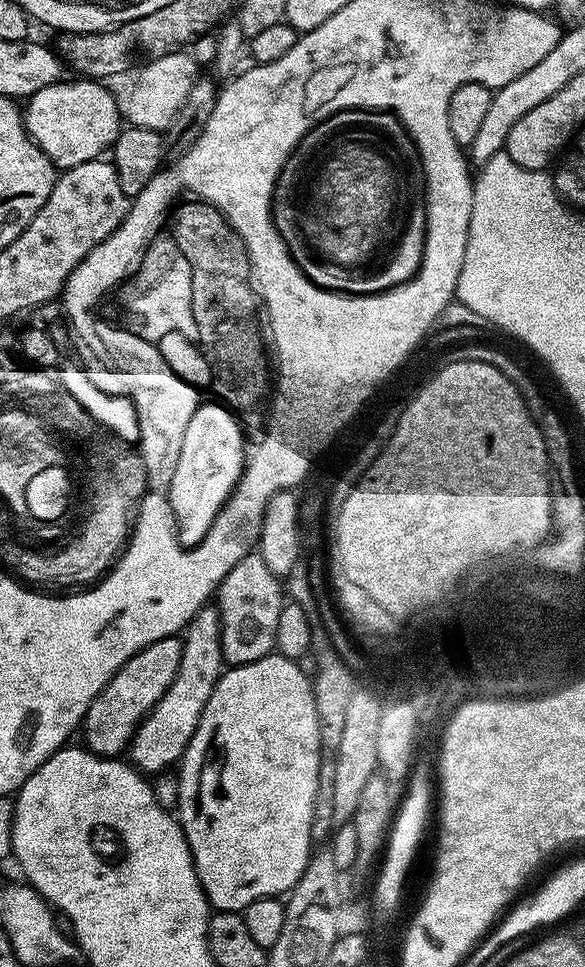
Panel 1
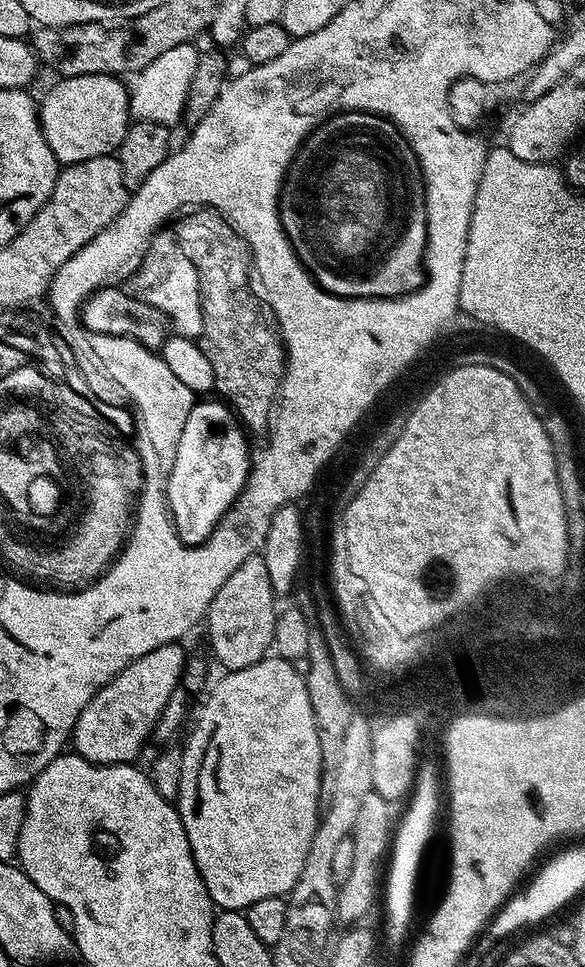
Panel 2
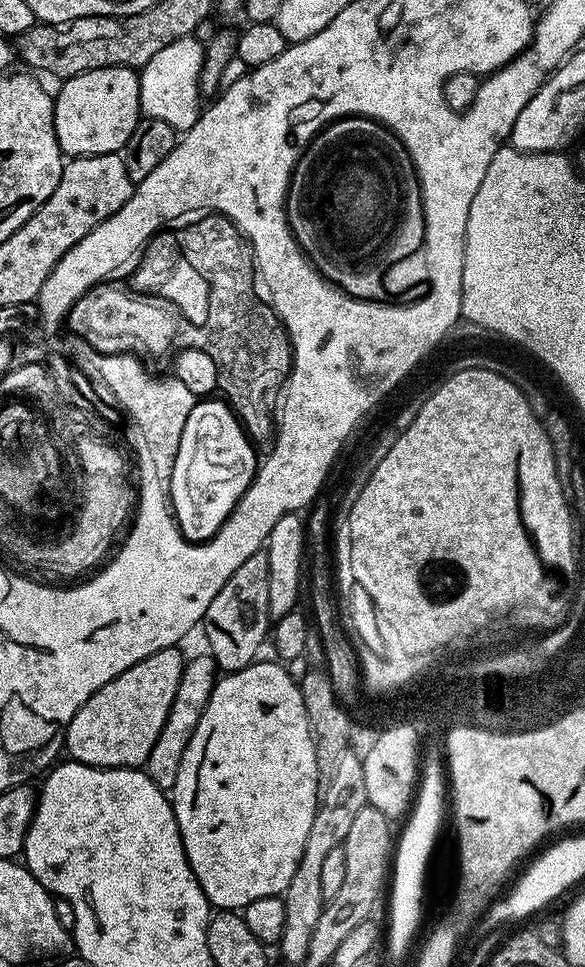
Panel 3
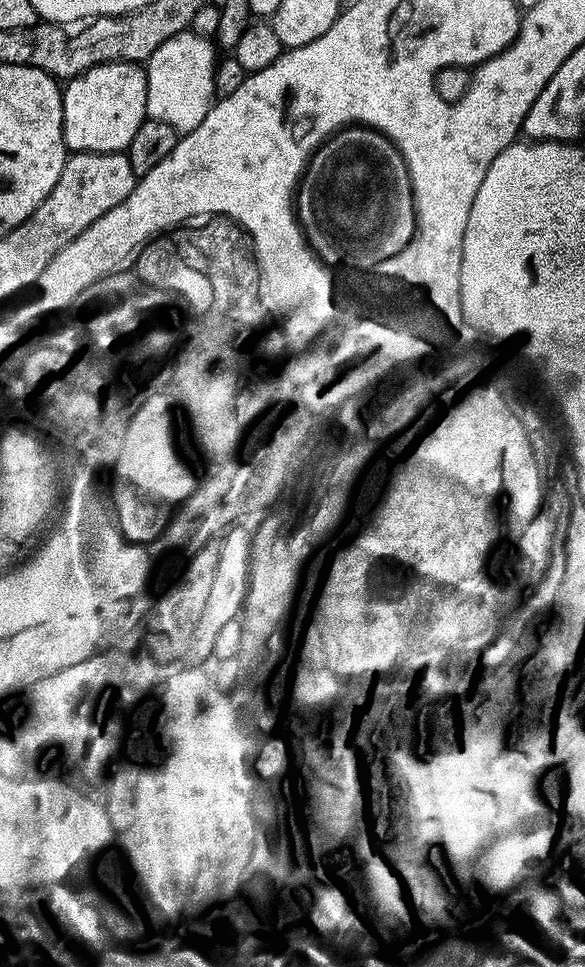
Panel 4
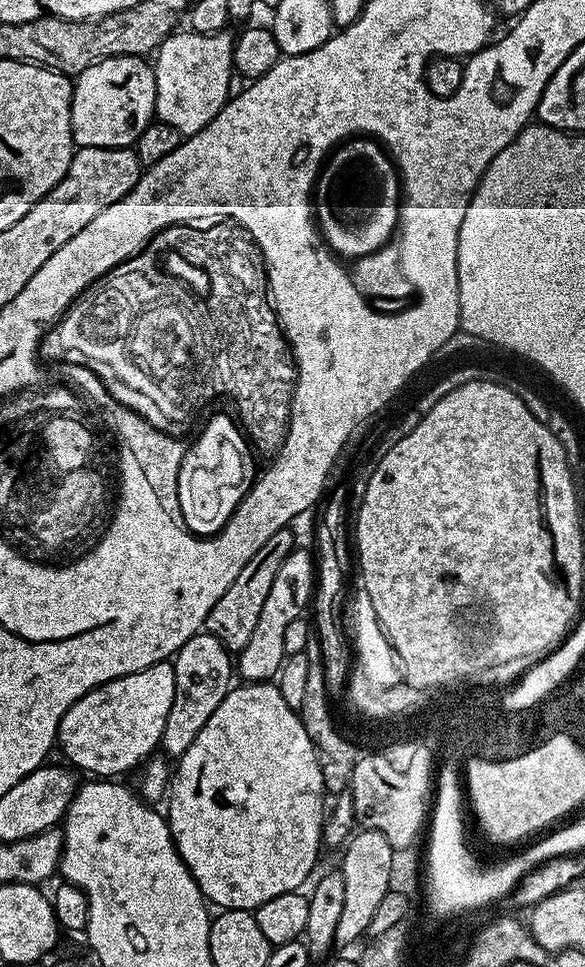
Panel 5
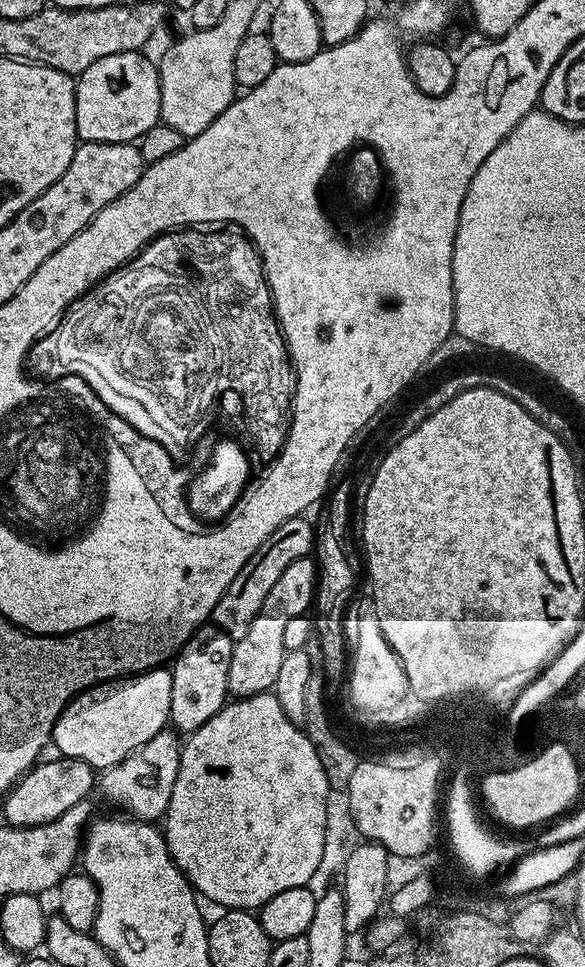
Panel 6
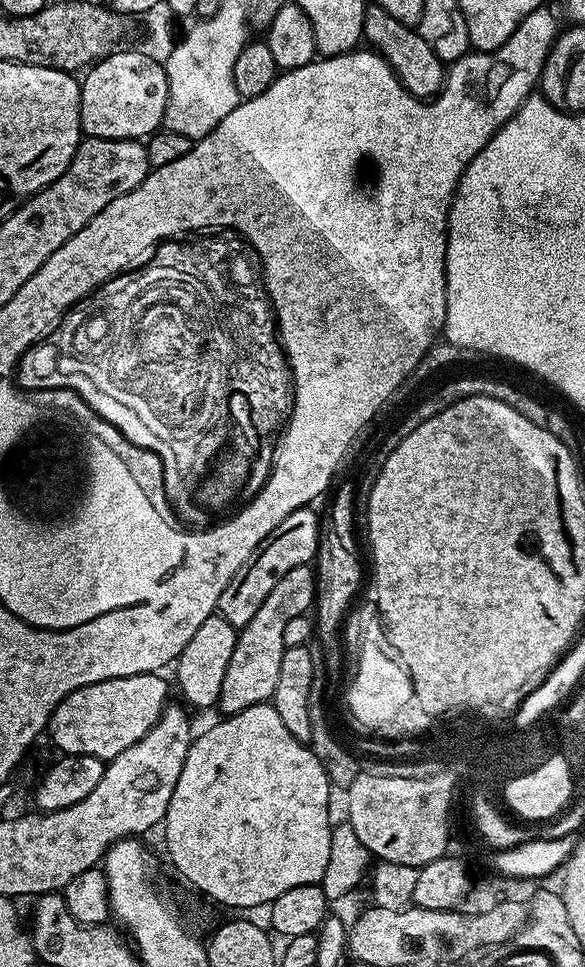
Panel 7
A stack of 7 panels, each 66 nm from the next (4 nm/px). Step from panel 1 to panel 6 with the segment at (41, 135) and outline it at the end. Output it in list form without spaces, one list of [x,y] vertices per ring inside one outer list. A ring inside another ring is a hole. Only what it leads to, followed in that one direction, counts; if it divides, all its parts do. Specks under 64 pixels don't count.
[[[143,51],[110,54],[90,62],[86,70],[75,77],[76,81],[76,135],[81,141],[122,142],[139,141],[160,119],[160,69],[157,61],[147,60]]]

